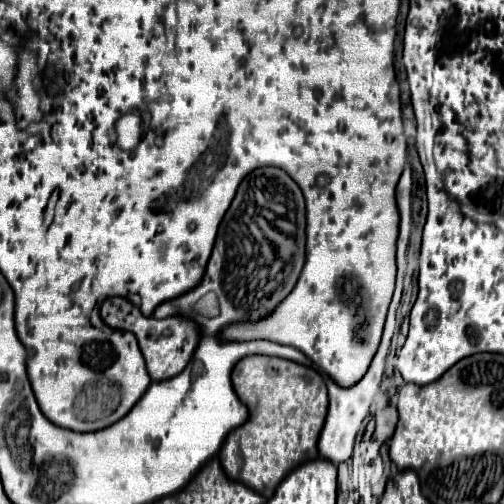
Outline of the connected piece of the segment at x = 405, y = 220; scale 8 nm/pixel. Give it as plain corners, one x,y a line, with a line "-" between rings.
407,166
397,184
397,208
399,208
399,228
411,228
411,168

